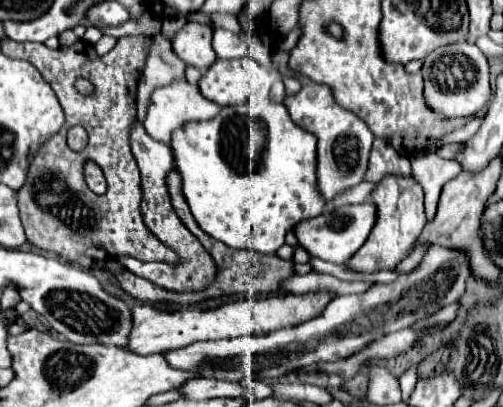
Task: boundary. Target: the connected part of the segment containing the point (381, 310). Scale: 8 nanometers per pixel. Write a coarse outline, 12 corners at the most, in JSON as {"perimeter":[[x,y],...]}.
{"perimeter":[[430,246],[412,272],[312,320],[194,342],[172,368],[240,382],[348,358],[456,302],[472,270]]}

